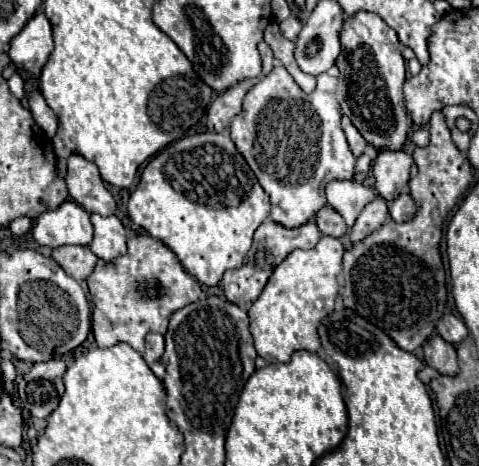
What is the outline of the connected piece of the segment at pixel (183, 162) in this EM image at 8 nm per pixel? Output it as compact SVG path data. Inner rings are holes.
M204 132L172 142L166 150L148 162L142 172L142 180L128 200L128 216L132 222L142 226L152 238L162 240L178 256L182 266L200 284L206 286L216 286L226 270L240 268L244 264L244 258L252 246L252 236L256 228L268 218L268 212L268 194L262 190L254 172L236 150L228 132Z

